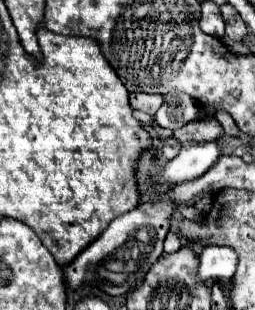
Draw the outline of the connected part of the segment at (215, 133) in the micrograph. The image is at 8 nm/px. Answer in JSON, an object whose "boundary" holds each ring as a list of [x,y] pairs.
{"boundary":[[[196,119],[186,123],[180,129],[172,131],[172,137],[178,139],[182,145],[184,143],[196,143],[196,141],[212,141],[212,139],[220,139],[224,135],[224,129],[220,127],[220,123],[216,119]]]}

